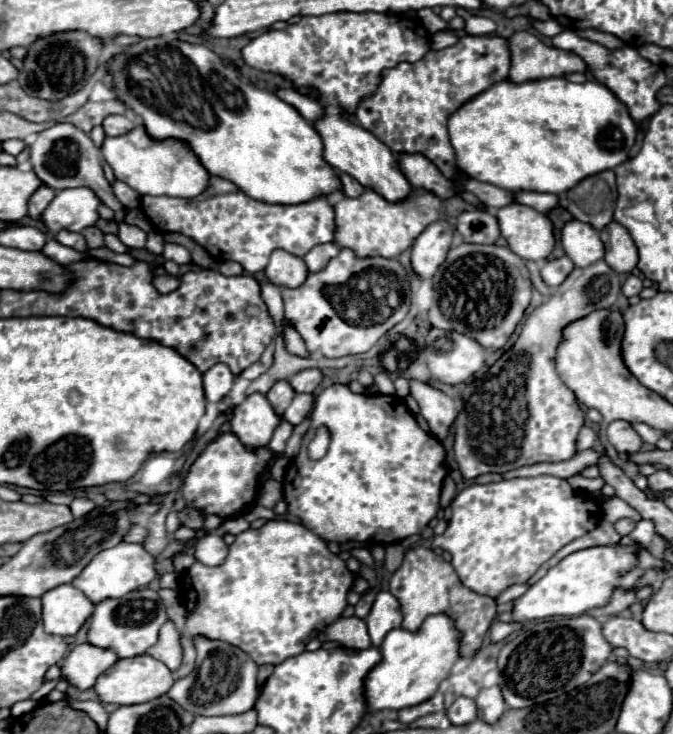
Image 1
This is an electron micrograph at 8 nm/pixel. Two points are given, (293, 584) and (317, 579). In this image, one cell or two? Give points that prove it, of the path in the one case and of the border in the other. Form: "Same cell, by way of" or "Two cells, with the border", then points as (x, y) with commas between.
Same cell, by way of (305, 579)

